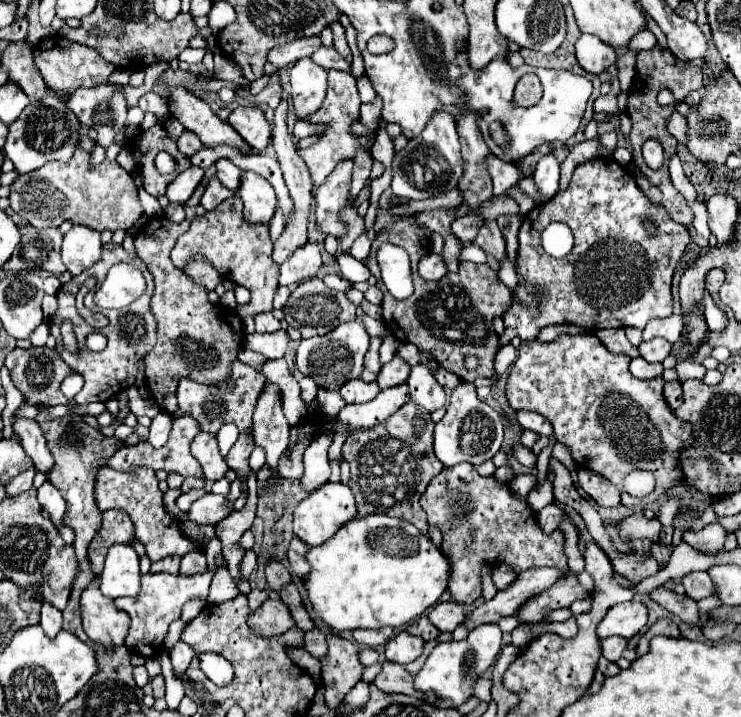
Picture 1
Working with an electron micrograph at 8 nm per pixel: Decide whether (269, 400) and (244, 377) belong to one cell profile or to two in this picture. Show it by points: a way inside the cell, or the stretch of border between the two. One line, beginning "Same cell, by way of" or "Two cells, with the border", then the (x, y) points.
Two cells, with the border (256, 445), (252, 435), (252, 417), (257, 400), (266, 386), (266, 381)

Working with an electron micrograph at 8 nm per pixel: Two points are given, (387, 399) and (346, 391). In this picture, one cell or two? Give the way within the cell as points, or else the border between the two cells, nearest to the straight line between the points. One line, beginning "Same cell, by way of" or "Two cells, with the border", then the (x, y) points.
Two cells, with the border (346, 404), (369, 402), (369, 400), (377, 396), (380, 389)

